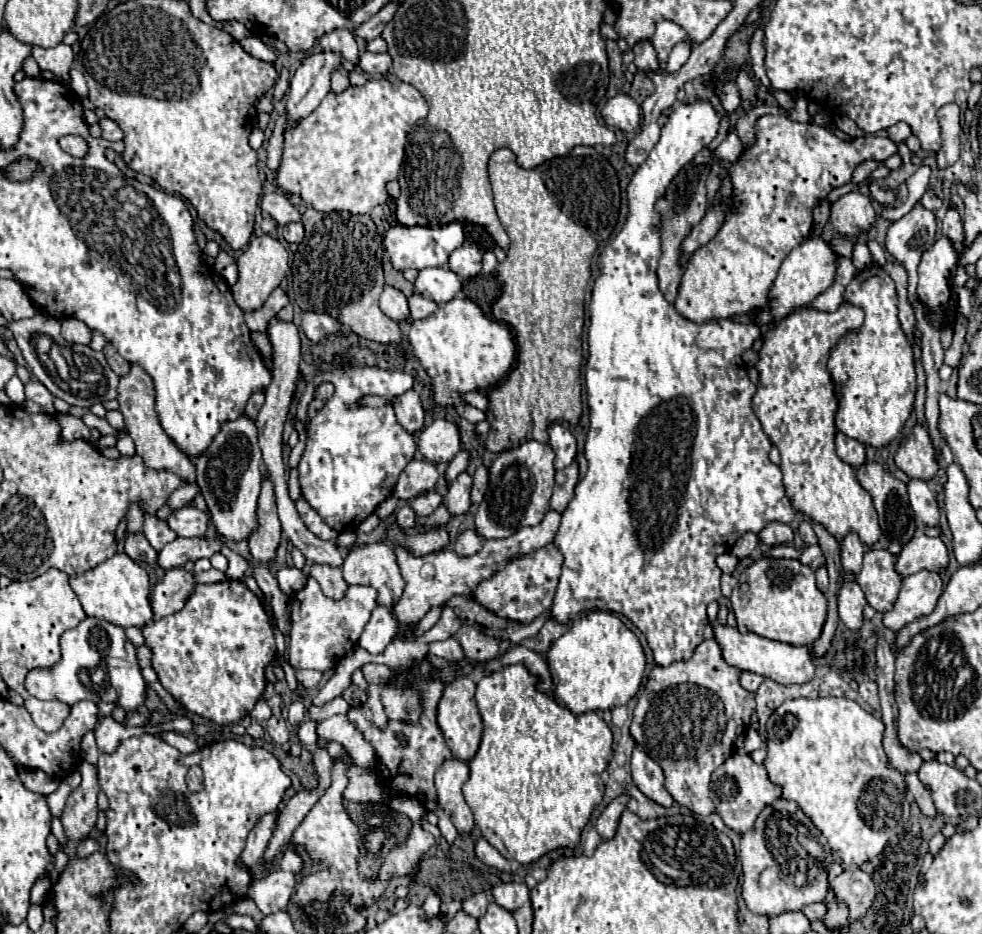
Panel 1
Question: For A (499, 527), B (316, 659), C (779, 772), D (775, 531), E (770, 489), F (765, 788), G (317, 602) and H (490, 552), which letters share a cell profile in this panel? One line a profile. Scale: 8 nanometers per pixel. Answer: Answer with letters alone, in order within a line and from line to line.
A
B G
C
D
E
F
H

